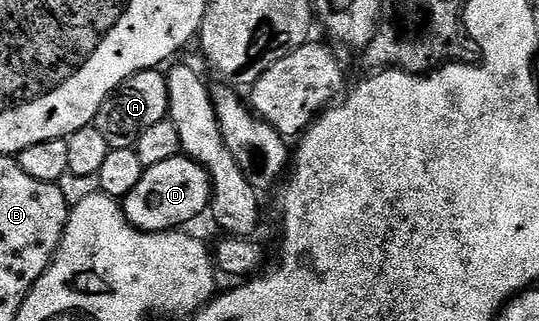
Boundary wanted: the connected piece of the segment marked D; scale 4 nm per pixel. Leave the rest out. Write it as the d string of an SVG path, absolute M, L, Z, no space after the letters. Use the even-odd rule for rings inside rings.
M187 155L167 158L159 166L146 168L143 178L135 185L131 194L123 197L125 216L133 226L144 232L172 232L184 229L185 224L208 213L213 199L213 183L209 172L199 162Z

